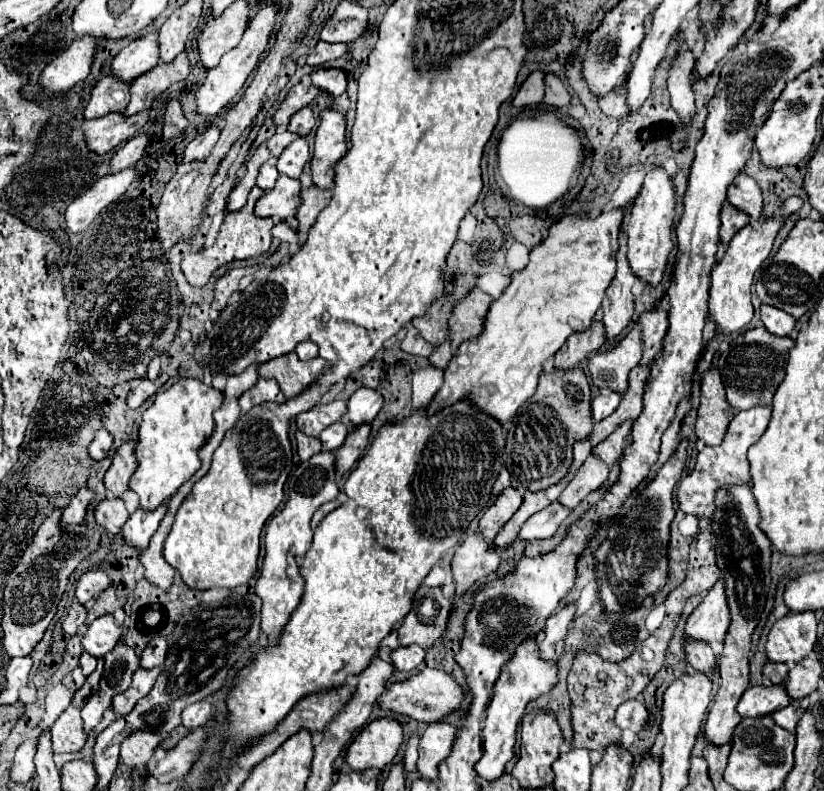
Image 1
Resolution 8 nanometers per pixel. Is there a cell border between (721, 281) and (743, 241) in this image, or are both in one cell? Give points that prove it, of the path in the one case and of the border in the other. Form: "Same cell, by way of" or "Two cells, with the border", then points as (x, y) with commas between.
Same cell, by way of (739, 248)

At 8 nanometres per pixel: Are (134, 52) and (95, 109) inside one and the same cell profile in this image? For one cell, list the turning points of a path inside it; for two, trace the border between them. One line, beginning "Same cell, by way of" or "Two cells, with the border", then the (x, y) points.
Two cells, with the border (110, 70), (113, 71), (115, 77), (119, 78), (119, 81), (131, 83)

